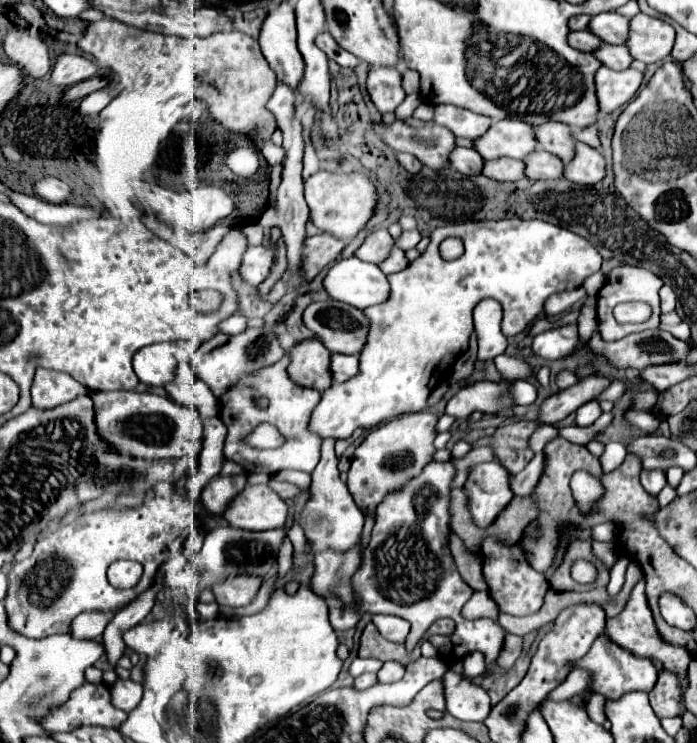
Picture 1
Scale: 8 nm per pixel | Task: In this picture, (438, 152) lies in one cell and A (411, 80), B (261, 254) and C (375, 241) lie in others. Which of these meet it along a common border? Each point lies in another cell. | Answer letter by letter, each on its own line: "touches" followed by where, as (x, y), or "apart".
A: apart
B: apart
C: apart

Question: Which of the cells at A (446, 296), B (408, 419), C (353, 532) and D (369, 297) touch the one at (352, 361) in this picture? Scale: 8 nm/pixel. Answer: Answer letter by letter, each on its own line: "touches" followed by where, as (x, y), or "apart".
A: touches (351, 376)
B: apart
C: apart
D: apart

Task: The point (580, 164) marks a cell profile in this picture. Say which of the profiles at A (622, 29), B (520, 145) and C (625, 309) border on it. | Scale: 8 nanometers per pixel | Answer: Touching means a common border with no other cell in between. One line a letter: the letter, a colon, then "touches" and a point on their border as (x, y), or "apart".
A: apart
B: apart
C: apart

